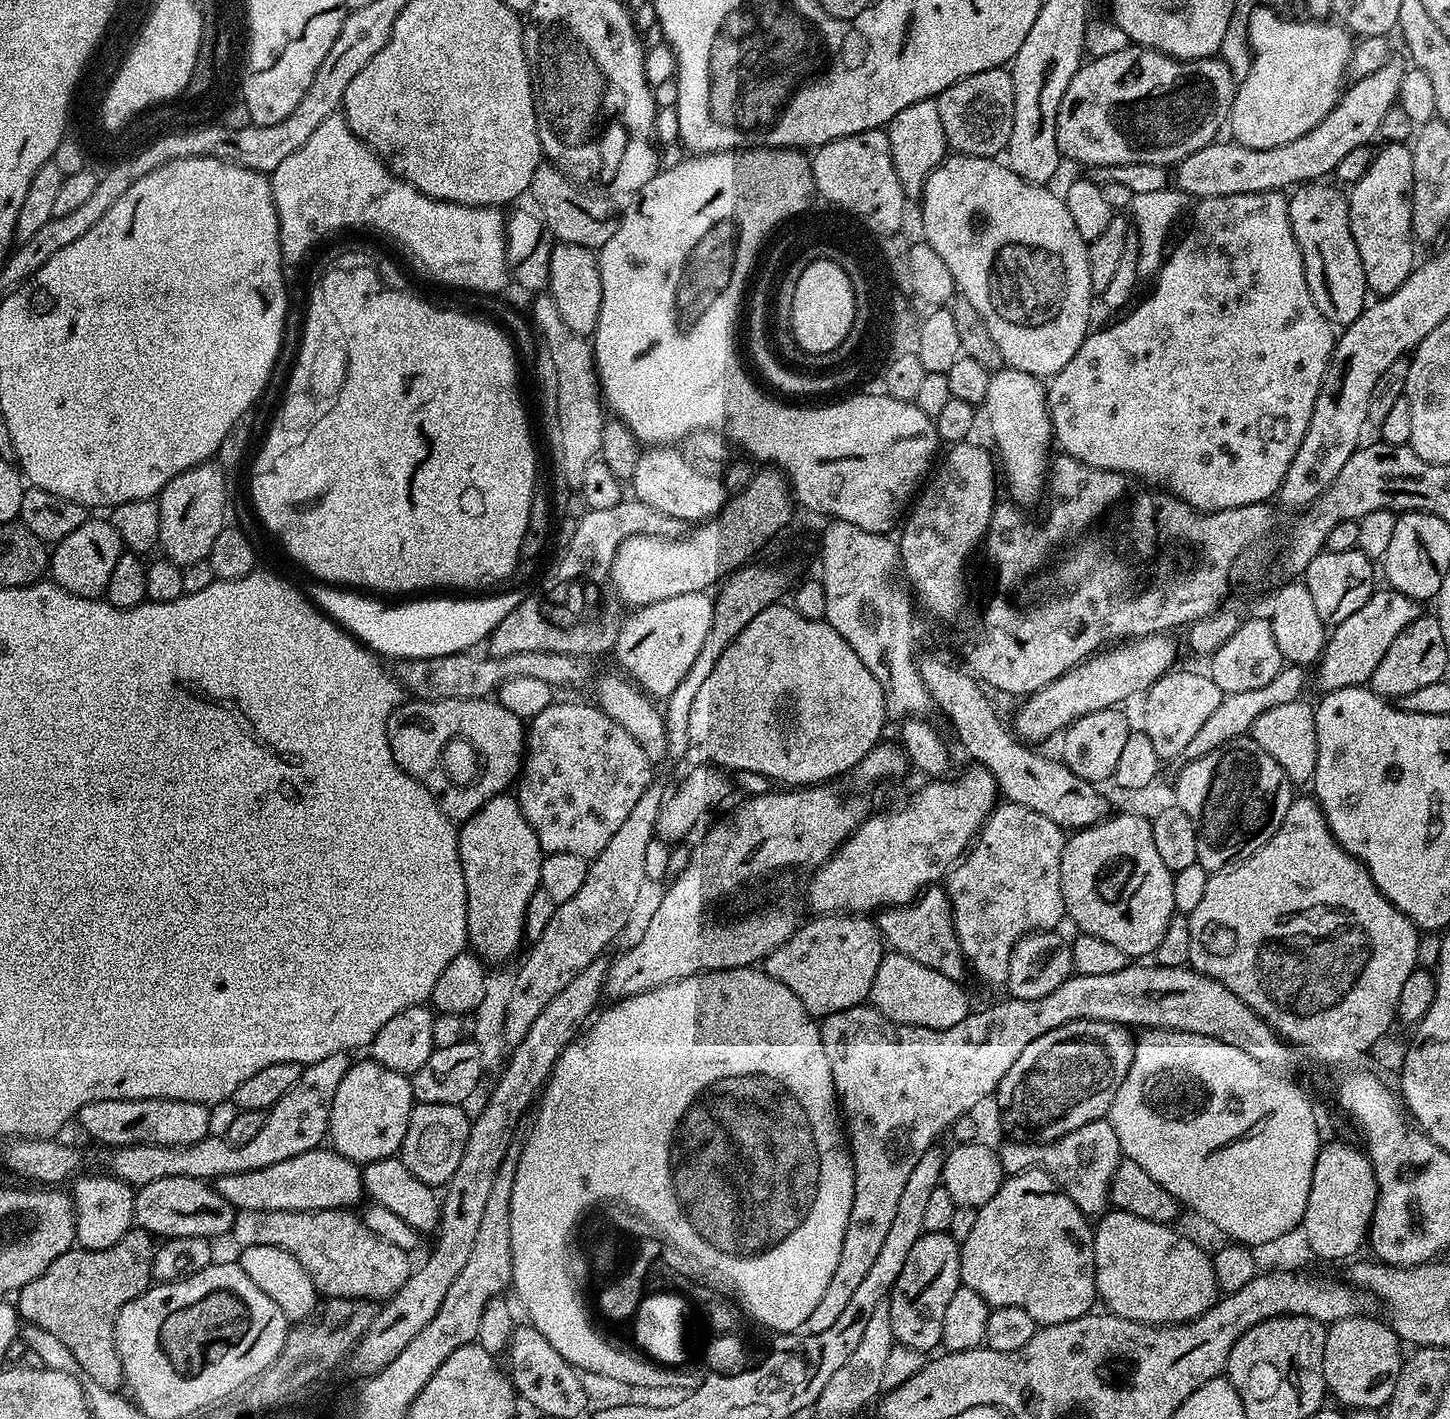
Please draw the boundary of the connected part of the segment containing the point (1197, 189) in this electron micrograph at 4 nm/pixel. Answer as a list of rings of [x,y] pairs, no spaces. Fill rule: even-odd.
[[[1392,58],[1388,64],[1382,66],[1374,74],[1370,74],[1369,77],[1362,77],[1349,83],[1343,89],[1340,101],[1330,110],[1330,114],[1326,114],[1326,118],[1322,118],[1322,122],[1318,122],[1318,126],[1314,126],[1314,130],[1302,134],[1302,138],[1294,138],[1294,142],[1286,142],[1282,146],[1274,146],[1270,150],[1254,150],[1235,142],[1227,142],[1228,144],[1213,142],[1202,150],[1190,154],[1175,165],[1175,187],[1183,192],[1185,197],[1203,198],[1206,196],[1229,196],[1230,194],[1254,194],[1255,192],[1279,192],[1291,189],[1293,186],[1320,182],[1328,176],[1331,177],[1335,173],[1338,162],[1342,162],[1342,158],[1346,158],[1346,154],[1350,154],[1350,150],[1358,150],[1358,146],[1373,143],[1372,139],[1384,128],[1383,116],[1397,107],[1406,68],[1396,60],[1396,58]]]

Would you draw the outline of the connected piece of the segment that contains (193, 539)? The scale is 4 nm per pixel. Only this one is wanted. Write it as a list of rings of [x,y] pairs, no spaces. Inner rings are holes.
[[[205,462],[197,468],[188,468],[178,474],[161,490],[158,497],[160,505],[160,543],[159,551],[173,564],[183,566],[199,560],[206,560],[210,554],[210,546],[214,546],[214,538],[226,526],[224,507],[228,504],[228,484],[224,481],[225,469],[216,462]]]

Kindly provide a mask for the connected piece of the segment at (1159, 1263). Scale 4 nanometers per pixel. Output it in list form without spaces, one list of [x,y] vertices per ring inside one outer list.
[[[1119,1210],[1105,1211],[1098,1223],[1092,1237],[1096,1294],[1113,1316],[1139,1324],[1184,1324],[1216,1303],[1218,1289],[1211,1255],[1179,1236],[1175,1227]]]

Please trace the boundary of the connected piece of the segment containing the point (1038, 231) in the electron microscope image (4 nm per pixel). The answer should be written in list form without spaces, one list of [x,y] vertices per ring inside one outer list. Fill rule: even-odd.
[[[959,154],[949,155],[930,174],[930,178],[924,187],[924,194],[919,201],[920,220],[924,223],[923,239],[934,250],[938,250],[938,258],[946,262],[950,274],[954,278],[959,295],[964,296],[982,314],[982,322],[986,322],[986,330],[994,337],[994,342],[998,350],[1002,350],[1002,358],[1009,368],[1017,368],[1026,374],[1034,374],[1041,378],[1051,378],[1057,376],[1078,354],[1078,346],[1082,346],[1085,336],[1090,331],[1088,323],[1092,320],[1092,299],[1094,293],[1090,286],[1090,262],[1088,261],[1088,244],[1078,234],[1074,227],[1074,218],[1070,218],[1070,210],[1066,210],[1063,195],[1051,192],[1051,187],[1031,184],[1028,180],[1023,180],[1014,170],[1008,167],[1007,163],[990,156],[962,156]]]

